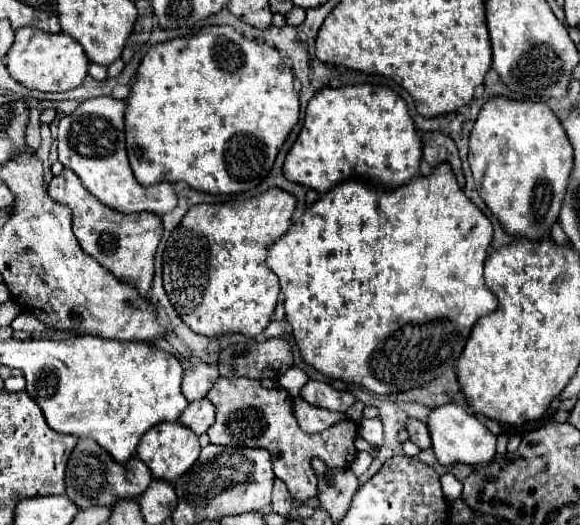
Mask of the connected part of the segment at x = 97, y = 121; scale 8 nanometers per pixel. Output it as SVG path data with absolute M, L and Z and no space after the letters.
M113 96L91 98L81 102L75 112L67 114L59 122L59 162L73 170L87 190L97 196L105 206L129 214L129 212L153 212L163 216L177 206L173 184L159 182L143 188L129 166L125 148L125 100Z

